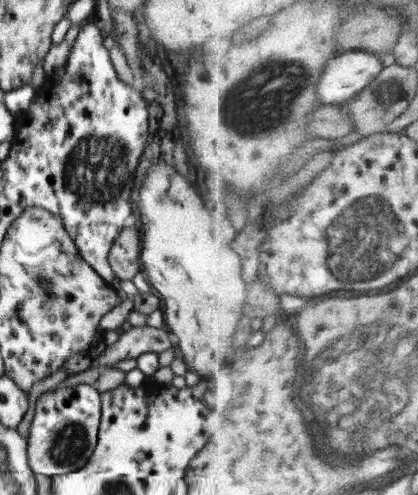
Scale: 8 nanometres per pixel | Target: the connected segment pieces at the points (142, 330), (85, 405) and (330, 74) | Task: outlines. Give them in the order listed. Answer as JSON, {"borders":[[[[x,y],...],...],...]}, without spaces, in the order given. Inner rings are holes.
{"borders":[[[[147,325],[131,327],[95,358],[97,369],[100,372],[113,368],[113,363],[123,359],[135,359],[145,352],[159,354],[171,346],[173,344],[169,341],[166,327],[159,329]]],[[[75,384],[43,392],[34,403],[26,439],[27,466],[35,474],[57,476],[79,470],[96,445],[100,393],[94,385]]],[[[343,51],[325,65],[325,72],[321,75],[321,80],[317,85],[318,98],[323,105],[344,105],[351,98],[356,98],[365,86],[377,80],[377,77],[384,72],[384,68],[379,56],[371,51]]]]}

